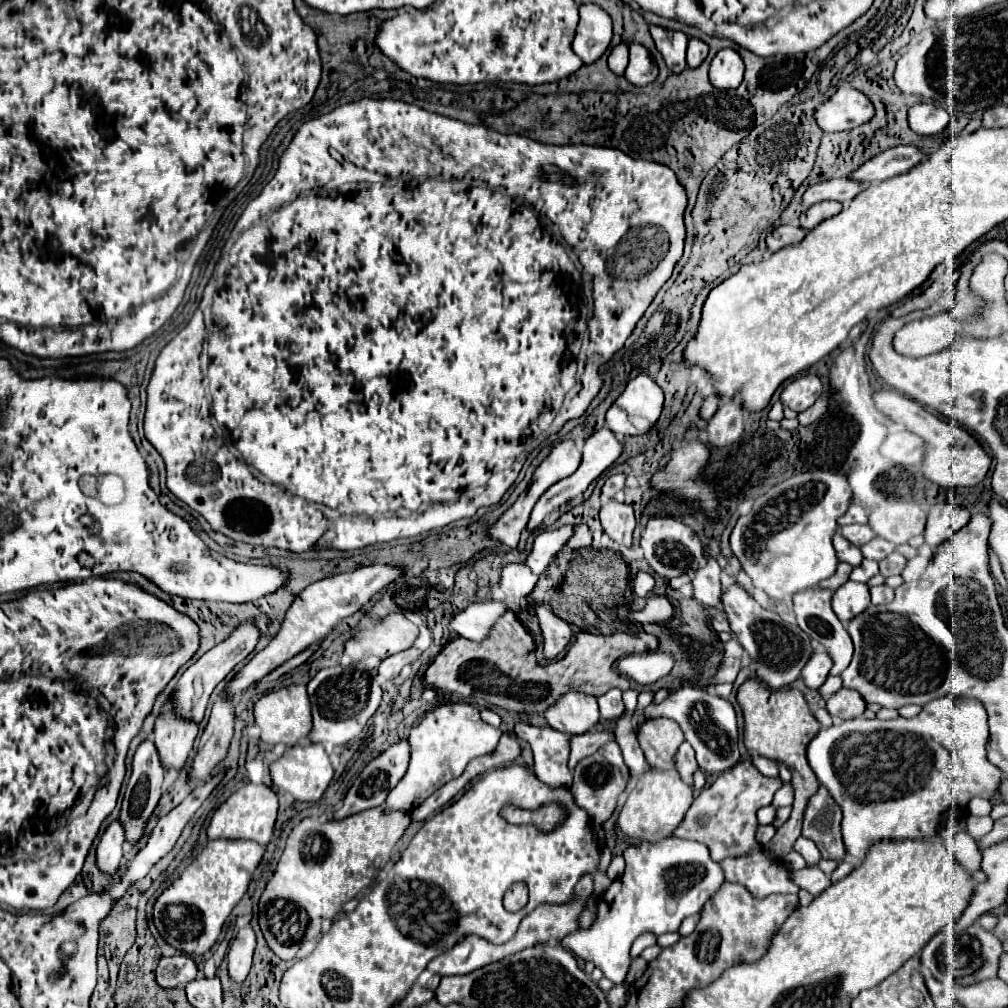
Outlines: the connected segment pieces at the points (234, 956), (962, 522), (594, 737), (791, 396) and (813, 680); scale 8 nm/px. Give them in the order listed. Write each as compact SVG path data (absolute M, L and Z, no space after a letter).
M246 924L244 928L238 930L228 952L228 968L230 968L230 976L234 982L240 984L246 980L250 966L252 966L254 948L256 948L256 934L252 926Z
M934 504L928 512L926 522L926 542L930 546L940 546L954 532L966 526L970 520L970 512L956 504Z
M590 730L588 734L575 735L570 740L570 755L568 759L568 768L574 770L574 766L594 754L600 746L604 746L606 742L614 740L614 732L600 732L600 730Z
M798 376L794 380L790 380L782 394L780 400L784 406L790 406L796 412L802 412L806 408L810 408L818 398L822 396L822 382L818 376Z
M826 652L814 654L808 662L808 666L804 666L804 670L802 670L804 684L812 690L820 690L820 686L826 682L826 678L830 674L830 668L832 668L832 658L828 658Z

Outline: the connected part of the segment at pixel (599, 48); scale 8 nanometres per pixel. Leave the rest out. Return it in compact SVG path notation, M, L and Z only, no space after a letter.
M598 4L580 6L580 22L576 28L576 38L572 42L574 52L584 64L596 62L608 48L612 40L612 20Z

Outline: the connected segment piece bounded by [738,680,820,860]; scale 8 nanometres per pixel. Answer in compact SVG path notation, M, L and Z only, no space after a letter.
M746 680L738 690L738 702L740 702L742 712L744 712L744 744L746 744L746 748L764 756L764 758L786 764L792 772L792 786L794 786L792 814L776 830L776 836L770 840L770 844L766 848L770 852L768 854L770 858L780 860L782 856L786 856L792 850L796 838L800 836L802 816L804 816L806 804L808 804L810 796L820 786L820 782L816 782L816 774L812 774L812 768L806 760L806 748L808 748L810 740L818 734L820 722L812 716L804 694L800 690L794 690L794 688L790 688L790 690L784 688L784 690L772 692L758 680Z

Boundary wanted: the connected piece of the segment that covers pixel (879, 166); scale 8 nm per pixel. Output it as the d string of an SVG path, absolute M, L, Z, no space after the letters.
M906 144L892 146L884 152L880 152L878 156L870 158L868 162L864 162L854 174L850 174L850 178L856 178L864 184L882 182L890 176L898 176L902 172L908 172L924 158L926 158L926 154L916 146L910 146L910 144L908 146Z

